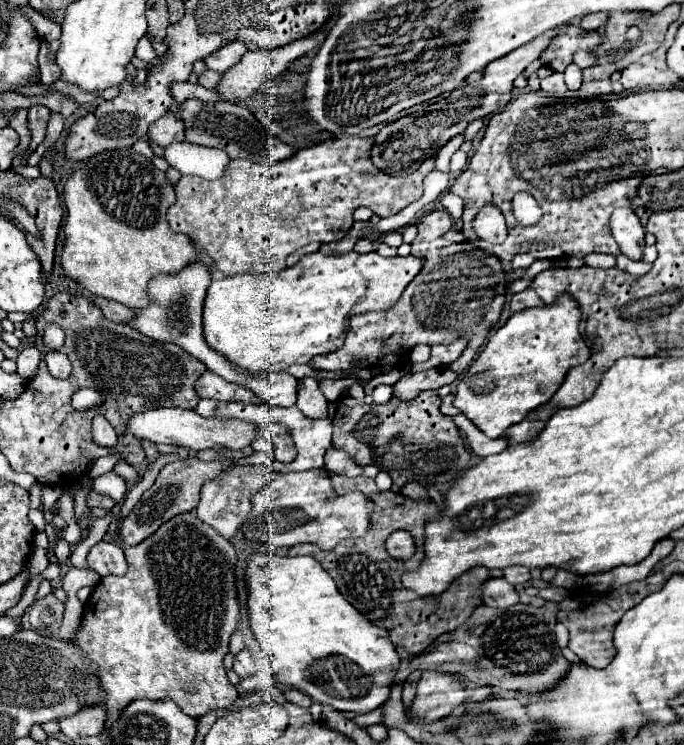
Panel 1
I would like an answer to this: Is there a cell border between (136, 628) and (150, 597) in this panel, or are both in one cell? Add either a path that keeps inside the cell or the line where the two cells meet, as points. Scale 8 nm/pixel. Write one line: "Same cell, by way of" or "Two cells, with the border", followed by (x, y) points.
Same cell, by way of (144, 612)

